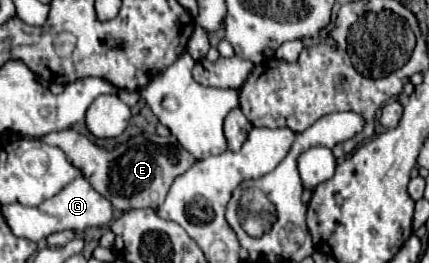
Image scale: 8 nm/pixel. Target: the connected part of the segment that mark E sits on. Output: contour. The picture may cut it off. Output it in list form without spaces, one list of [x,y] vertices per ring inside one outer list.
[[[61,130],[61,132],[51,132],[41,138],[45,144],[59,146],[67,156],[69,162],[81,168],[83,176],[89,180],[89,184],[105,196],[113,208],[117,210],[133,210],[133,208],[157,208],[165,196],[167,190],[171,188],[173,180],[181,174],[187,172],[195,158],[177,142],[175,136],[135,136],[129,138],[125,144],[115,146],[113,150],[105,150],[97,144],[93,144],[87,136],[75,132],[75,130]]]

